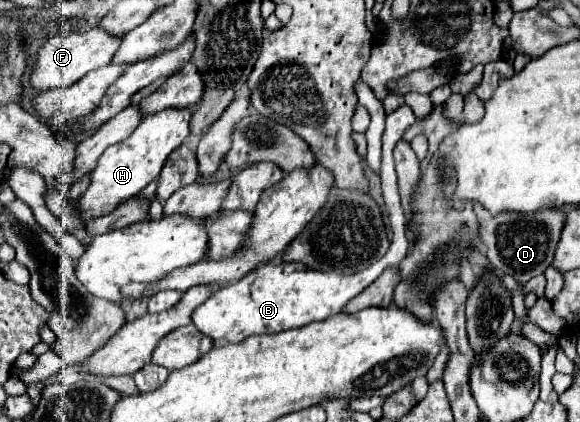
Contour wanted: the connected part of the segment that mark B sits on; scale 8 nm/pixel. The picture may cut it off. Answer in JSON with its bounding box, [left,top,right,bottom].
[192,105,416,343]

